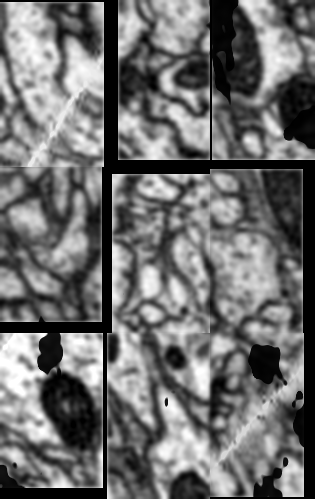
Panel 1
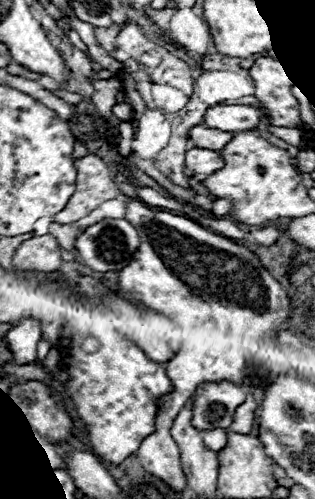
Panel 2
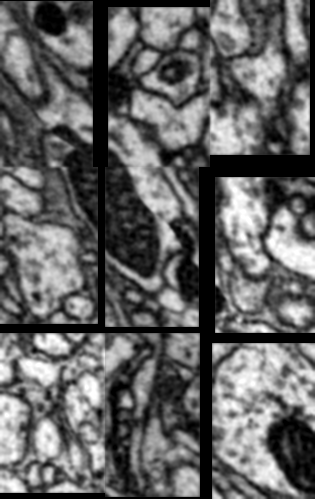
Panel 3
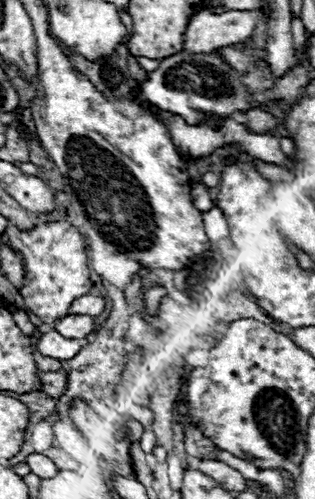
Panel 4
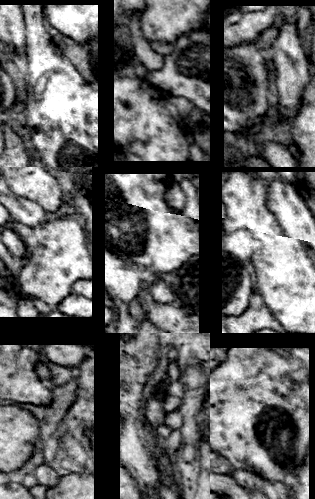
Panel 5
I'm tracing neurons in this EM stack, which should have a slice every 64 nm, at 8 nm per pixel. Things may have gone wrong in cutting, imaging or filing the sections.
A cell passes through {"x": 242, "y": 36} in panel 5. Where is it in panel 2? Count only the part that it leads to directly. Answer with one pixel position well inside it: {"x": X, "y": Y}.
{"x": 215, "y": 439}

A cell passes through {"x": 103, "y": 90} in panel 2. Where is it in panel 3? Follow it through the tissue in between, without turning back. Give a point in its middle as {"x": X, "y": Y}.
{"x": 142, "y": 386}

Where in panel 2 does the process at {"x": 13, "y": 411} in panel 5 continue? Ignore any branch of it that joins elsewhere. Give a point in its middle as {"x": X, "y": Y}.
{"x": 238, "y": 24}

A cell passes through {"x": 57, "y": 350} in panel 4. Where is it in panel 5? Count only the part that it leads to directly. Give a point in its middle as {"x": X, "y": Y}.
{"x": 57, "y": 352}

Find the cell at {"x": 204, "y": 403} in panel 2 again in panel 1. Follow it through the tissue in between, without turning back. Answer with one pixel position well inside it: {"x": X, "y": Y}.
{"x": 200, "y": 82}

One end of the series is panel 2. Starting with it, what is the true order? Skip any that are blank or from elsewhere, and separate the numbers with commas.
2, 3, 1, 4, 5

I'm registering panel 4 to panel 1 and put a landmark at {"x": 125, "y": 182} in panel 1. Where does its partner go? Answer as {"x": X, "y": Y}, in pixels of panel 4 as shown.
{"x": 18, "y": 342}

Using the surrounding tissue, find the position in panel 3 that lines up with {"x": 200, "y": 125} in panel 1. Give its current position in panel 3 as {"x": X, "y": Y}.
{"x": 185, "y": 117}

